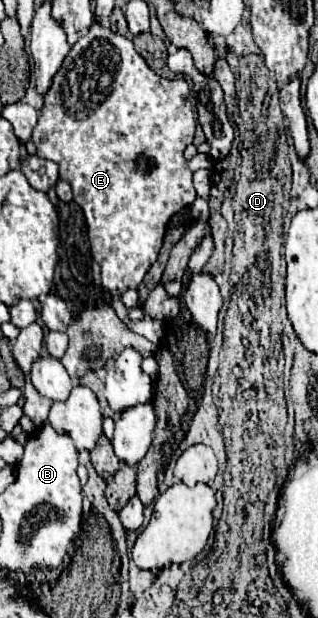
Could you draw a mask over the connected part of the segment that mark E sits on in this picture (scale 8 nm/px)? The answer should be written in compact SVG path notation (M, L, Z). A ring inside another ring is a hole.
M94 23L90 27L90 31L78 39L78 43L70 49L70 53L66 55L58 75L54 75L54 83L50 87L50 91L46 93L46 99L44 99L44 107L40 111L40 117L38 117L38 125L32 133L32 141L36 145L36 155L42 157L42 159L50 159L54 163L58 163L58 169L60 169L60 179L68 181L72 191L74 191L74 201L82 207L84 211L84 217L86 217L86 225L88 225L88 239L90 239L90 249L92 249L92 257L94 261L102 267L102 287L108 289L112 293L112 299L114 299L114 311L116 315L132 329L136 331L138 335L144 335L148 339L156 339L154 331L152 329L144 329L142 321L140 323L132 323L128 319L128 309L120 303L118 299L118 291L130 287L130 289L136 289L144 275L148 273L148 269L154 265L156 257L158 257L158 251L162 247L162 239L164 239L164 233L166 233L166 225L170 221L170 217L178 211L182 211L184 207L192 205L194 199L196 199L196 189L194 189L194 183L192 183L192 171L188 167L188 163L184 161L184 149L186 145L192 143L194 139L194 131L196 131L196 113L194 113L194 105L190 101L190 87L184 79L164 79L160 75L156 75L148 65L146 61L136 53L134 49L134 43L132 39L128 37L122 37L118 33L112 33L110 29L104 29L102 25Z

